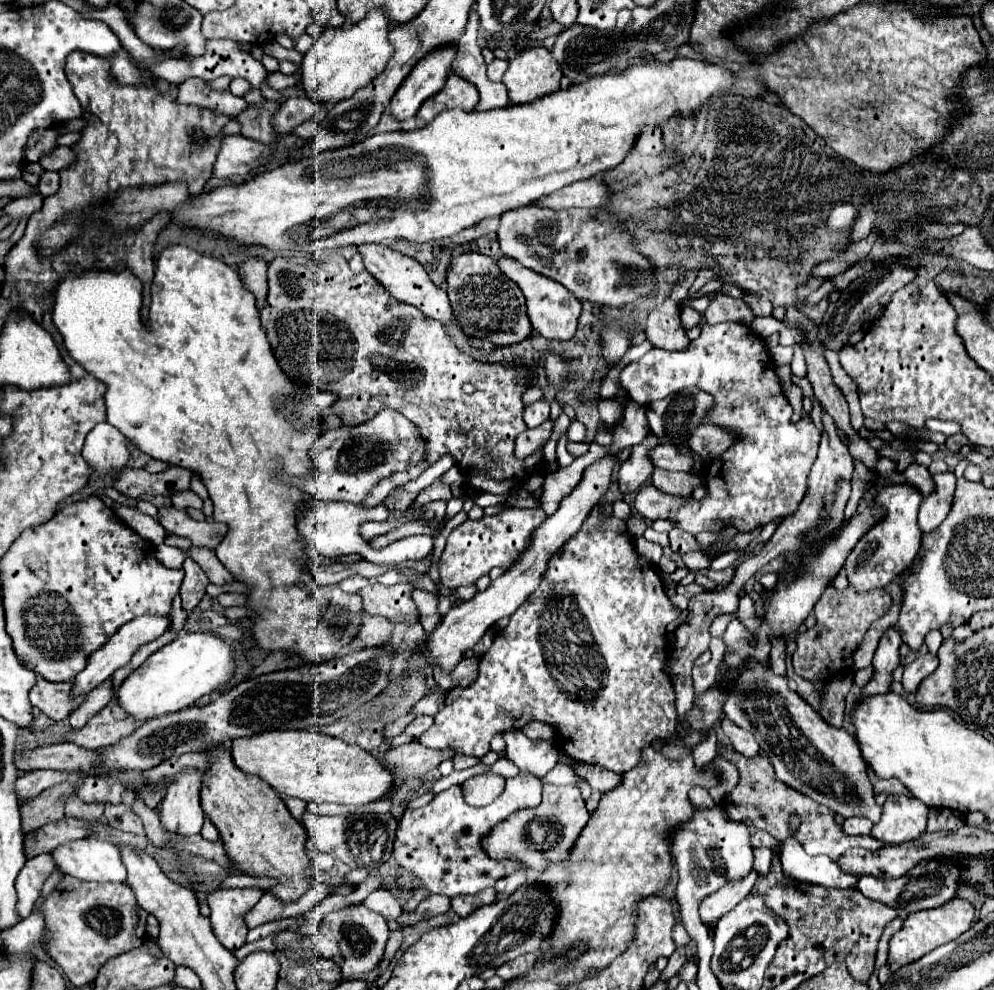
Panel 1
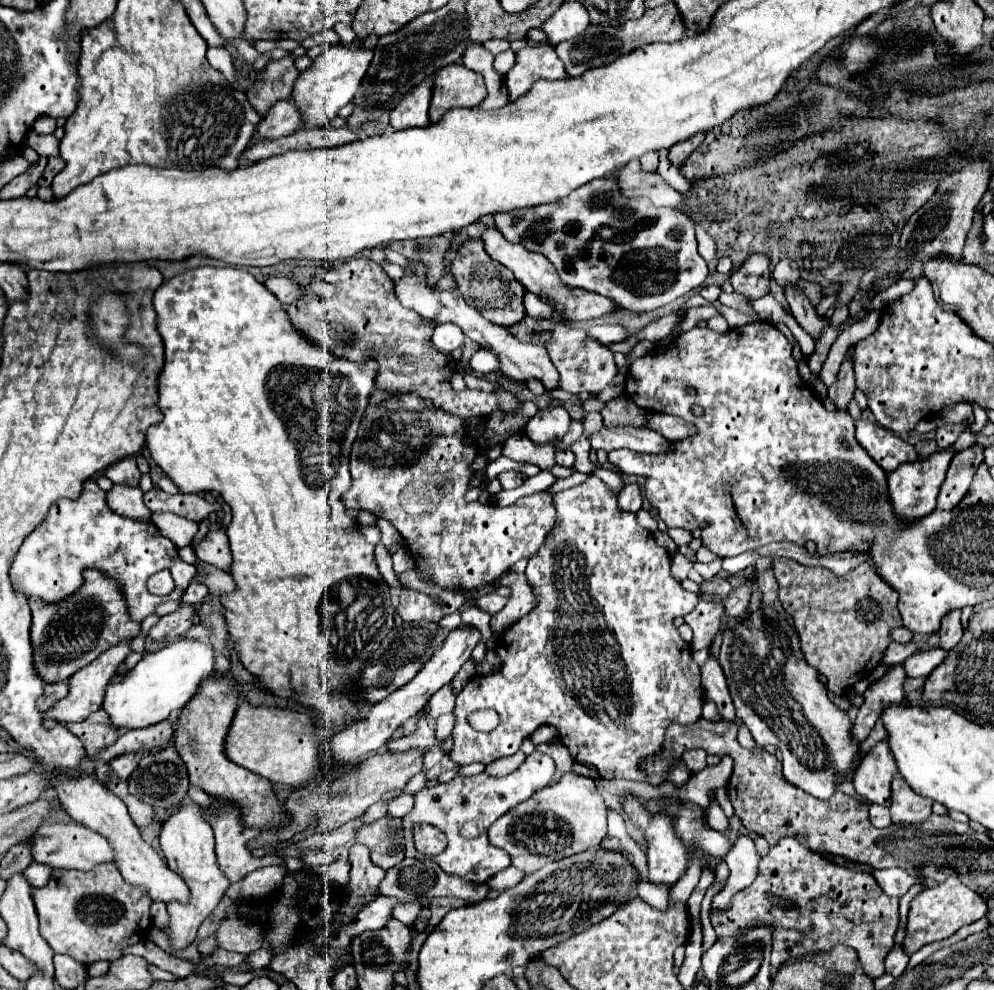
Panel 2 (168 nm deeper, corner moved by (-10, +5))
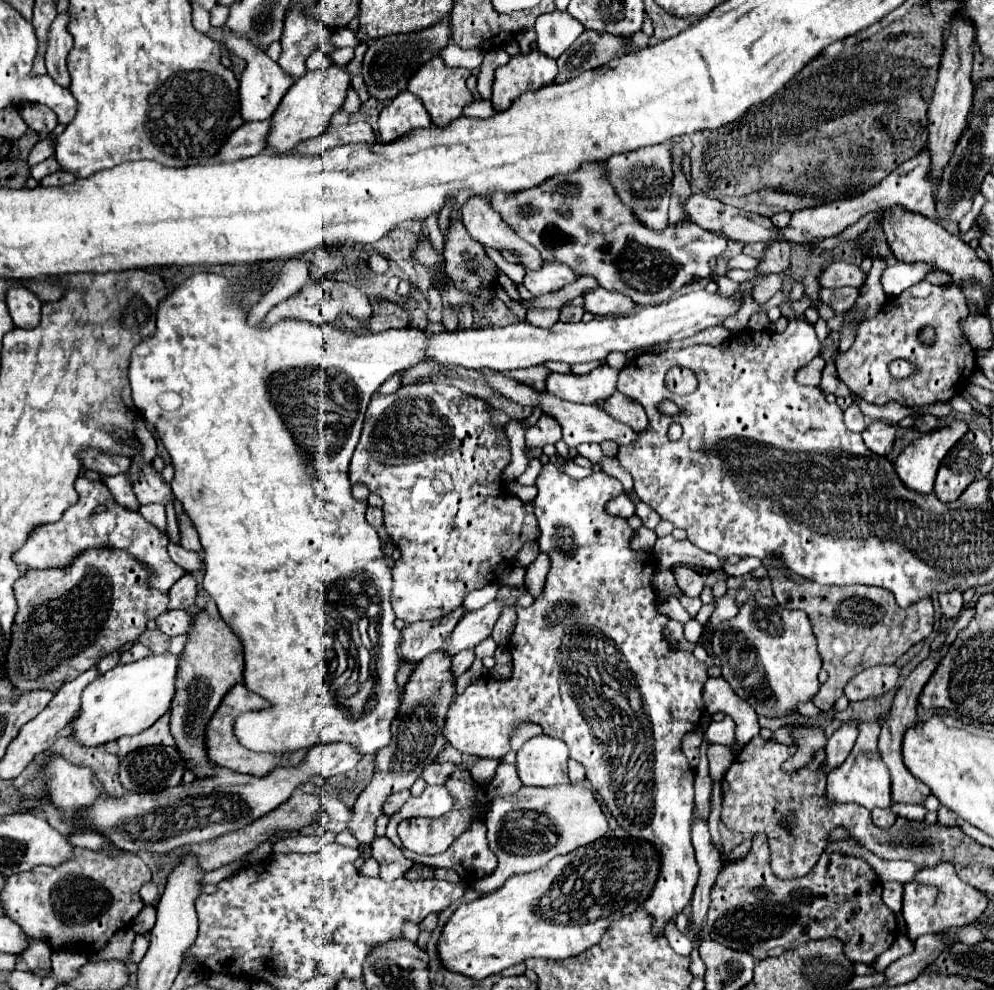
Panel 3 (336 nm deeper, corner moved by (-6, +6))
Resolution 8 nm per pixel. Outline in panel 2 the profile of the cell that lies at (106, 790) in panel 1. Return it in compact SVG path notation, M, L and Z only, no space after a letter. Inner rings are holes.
M123 753L123 757L115 757L115 761L111 761L111 771L123 781L127 781L127 777L133 773L137 763L139 757L135 757L135 753Z

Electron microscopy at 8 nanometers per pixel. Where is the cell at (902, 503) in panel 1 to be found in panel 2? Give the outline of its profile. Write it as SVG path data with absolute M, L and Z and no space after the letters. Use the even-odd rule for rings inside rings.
M955 447L939 449L929 459L919 459L913 463L903 463L895 471L889 473L889 497L893 503L895 513L901 519L917 519L935 509L935 501L939 495L939 487L943 483L943 477L947 473L947 465L951 463L951 457L955 455Z

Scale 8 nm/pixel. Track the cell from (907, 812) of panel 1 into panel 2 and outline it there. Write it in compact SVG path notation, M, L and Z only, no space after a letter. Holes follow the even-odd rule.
M901 775L891 781L891 819L893 823L921 823L931 815L931 799L919 797Z

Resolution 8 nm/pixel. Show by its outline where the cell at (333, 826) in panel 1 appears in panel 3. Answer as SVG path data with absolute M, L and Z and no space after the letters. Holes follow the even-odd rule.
M387 836L373 840L371 854L381 866L381 874L383 874L381 878L383 880L397 880L403 876L403 872L407 872L407 868L413 866L413 862L407 860L403 856L403 852Z

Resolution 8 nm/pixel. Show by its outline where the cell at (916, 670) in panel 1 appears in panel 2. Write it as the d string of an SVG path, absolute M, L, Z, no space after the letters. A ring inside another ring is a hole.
M953 609L951 613L947 613L947 617L943 617L941 629L939 629L939 637L941 637L941 649L951 651L963 635L963 627L961 627L961 609Z

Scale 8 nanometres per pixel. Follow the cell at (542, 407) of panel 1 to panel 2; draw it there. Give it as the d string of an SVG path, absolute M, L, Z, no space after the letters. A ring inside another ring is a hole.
M563 407L539 409L537 415L529 419L525 433L533 443L553 443L565 437L569 425L571 425L571 417Z

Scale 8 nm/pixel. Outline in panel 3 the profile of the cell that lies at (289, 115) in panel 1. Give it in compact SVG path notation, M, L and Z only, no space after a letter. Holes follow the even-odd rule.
M261 120L261 122L245 122L243 128L235 130L227 146L223 146L217 154L221 162L231 162L239 158L249 158L257 156L267 148L267 138L271 132L271 120Z

